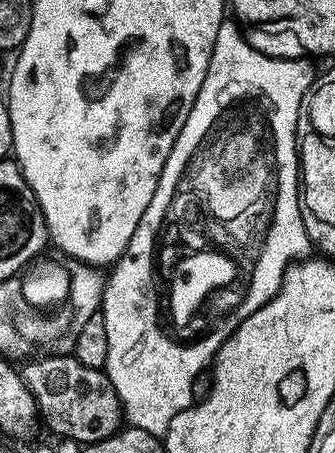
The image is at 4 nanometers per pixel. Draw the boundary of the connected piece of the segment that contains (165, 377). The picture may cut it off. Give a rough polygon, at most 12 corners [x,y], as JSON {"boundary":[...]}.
{"boundary":[[225,21],[107,276],[103,370],[163,437],[240,324],[176,323],[178,258],[250,271],[310,251],[296,127],[318,71]]}

